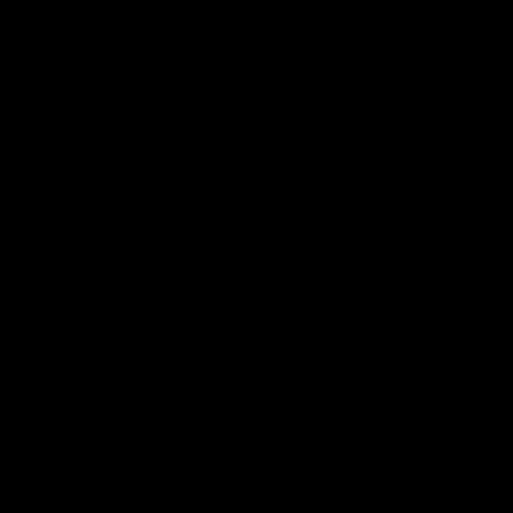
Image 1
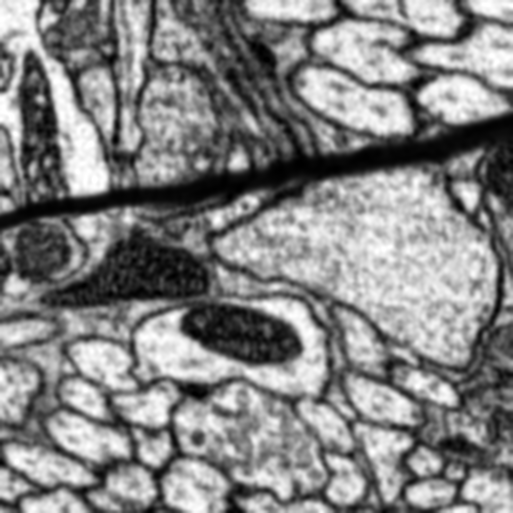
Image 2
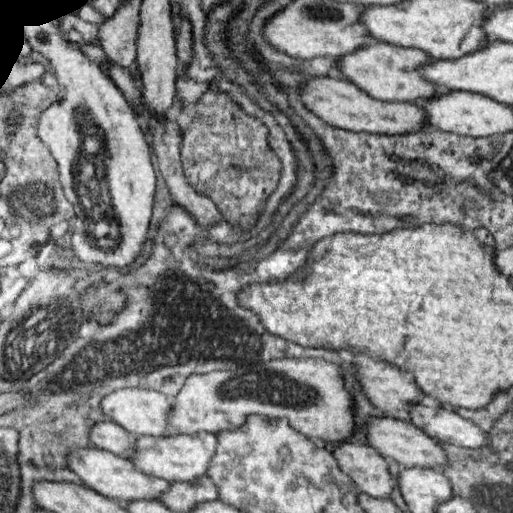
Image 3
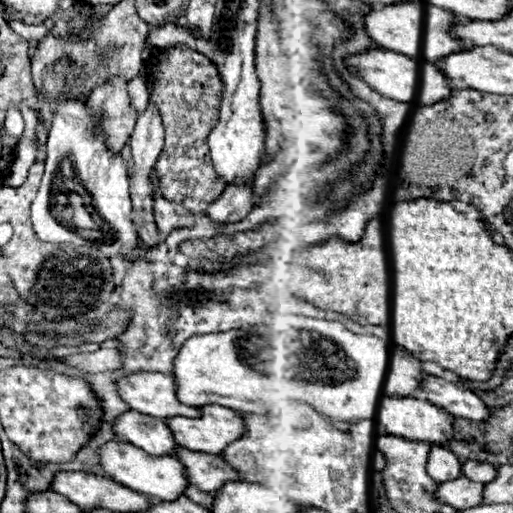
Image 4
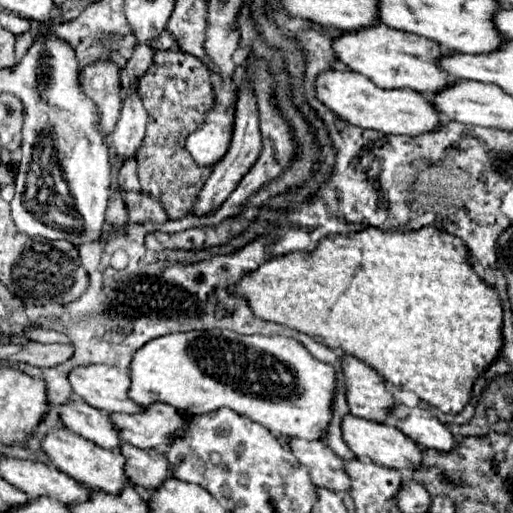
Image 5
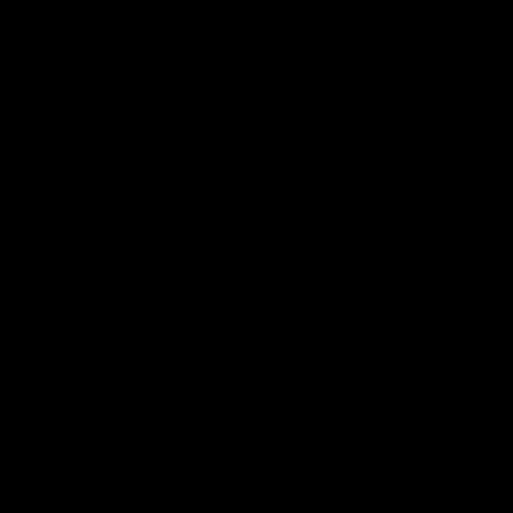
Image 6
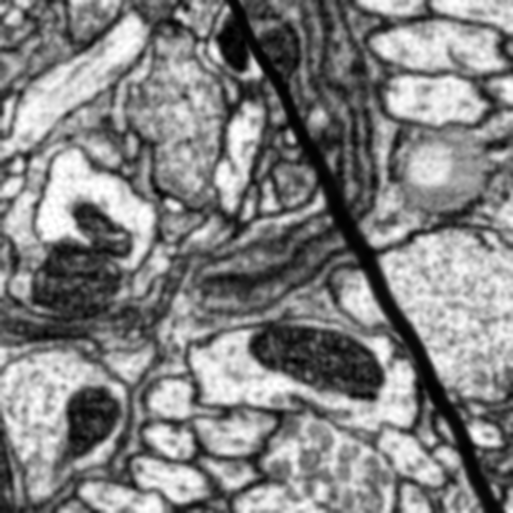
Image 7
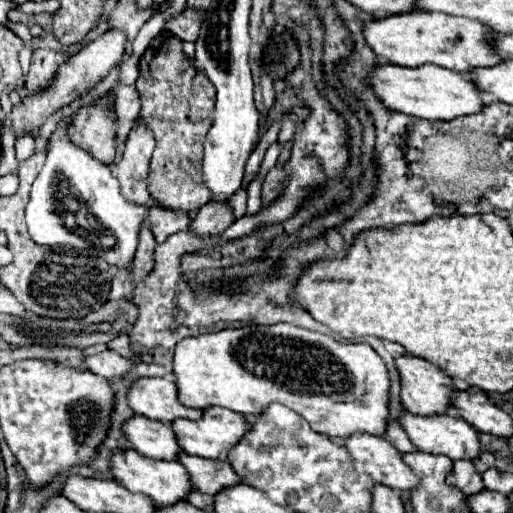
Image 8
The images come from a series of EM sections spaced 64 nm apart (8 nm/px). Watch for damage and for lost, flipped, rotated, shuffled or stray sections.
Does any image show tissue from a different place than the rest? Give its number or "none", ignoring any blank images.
none

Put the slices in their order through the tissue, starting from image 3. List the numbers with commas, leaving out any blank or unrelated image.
3, 2, 5, 4, 8, 7

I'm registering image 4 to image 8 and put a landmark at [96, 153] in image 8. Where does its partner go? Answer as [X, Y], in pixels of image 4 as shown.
[103, 153]

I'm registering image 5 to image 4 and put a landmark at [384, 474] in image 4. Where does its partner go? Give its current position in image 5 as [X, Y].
[363, 505]

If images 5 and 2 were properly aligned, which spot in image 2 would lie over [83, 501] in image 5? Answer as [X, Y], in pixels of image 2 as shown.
[105, 490]

